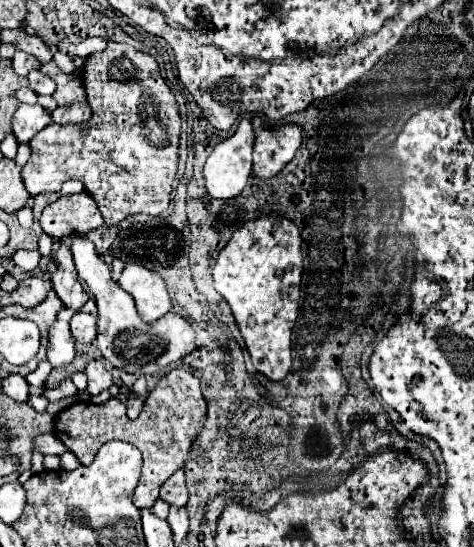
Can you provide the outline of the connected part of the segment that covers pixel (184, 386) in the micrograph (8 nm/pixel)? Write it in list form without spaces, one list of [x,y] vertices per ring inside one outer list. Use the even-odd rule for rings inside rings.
[[[173,369],[161,377],[155,389],[145,399],[145,405],[137,419],[127,419],[123,401],[111,397],[107,403],[95,405],[91,401],[79,401],[55,415],[55,435],[83,465],[91,465],[99,447],[113,439],[129,441],[143,455],[143,467],[139,485],[133,493],[133,503],[139,509],[151,509],[159,499],[161,485],[185,465],[193,439],[199,435],[207,415],[207,405],[201,395],[199,379],[181,369]]]

